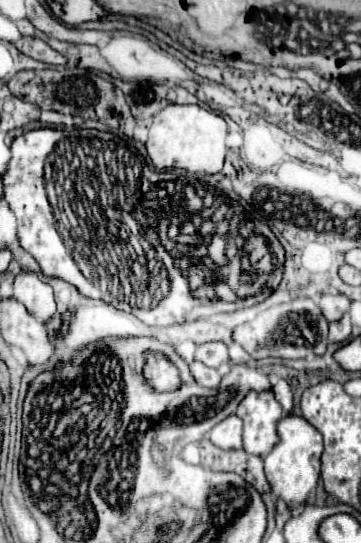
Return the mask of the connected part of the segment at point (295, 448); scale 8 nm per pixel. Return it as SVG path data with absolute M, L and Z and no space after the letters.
M290 411L278 421L278 443L264 457L266 479L280 499L284 499L292 509L304 505L310 499L312 489L316 489L320 479L320 457L322 457L322 435L304 417Z

